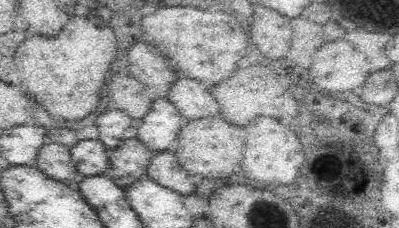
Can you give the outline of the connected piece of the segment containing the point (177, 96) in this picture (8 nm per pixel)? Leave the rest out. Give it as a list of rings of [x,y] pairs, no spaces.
[[[178,79],[171,86],[168,94],[167,100],[174,104],[175,109],[186,122],[195,118],[205,118],[211,114],[219,114],[219,104],[197,80]]]

